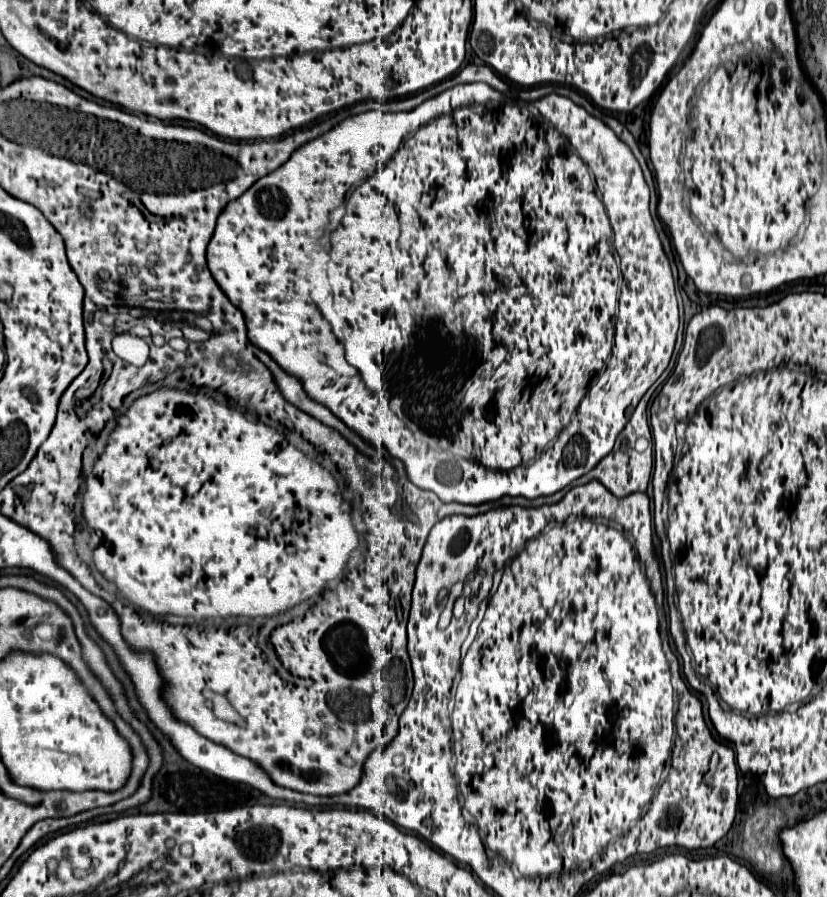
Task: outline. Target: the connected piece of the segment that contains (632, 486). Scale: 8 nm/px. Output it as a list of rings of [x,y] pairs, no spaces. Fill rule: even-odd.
[[[672,259],[671,265],[673,276],[676,278],[676,291],[678,291],[676,295],[680,314],[680,327],[677,334],[674,352],[667,369],[650,387],[650,389],[648,389],[648,391],[638,403],[636,411],[632,413],[632,417],[630,417],[630,421],[628,421],[628,425],[626,425],[620,435],[618,435],[612,451],[600,461],[600,465],[596,465],[596,469],[592,469],[592,471],[586,476],[580,477],[580,479],[575,480],[563,490],[558,491],[558,493],[554,493],[554,495],[548,495],[548,497],[538,497],[538,499],[526,499],[526,497],[510,497],[510,501],[504,501],[504,497],[502,497],[502,499],[498,501],[500,505],[522,505],[522,507],[538,507],[538,505],[544,505],[544,503],[558,503],[558,501],[560,501],[560,499],[562,499],[573,486],[584,485],[588,483],[588,481],[592,481],[592,479],[598,479],[598,481],[600,481],[600,483],[602,483],[602,485],[604,485],[608,491],[612,491],[616,497],[624,497],[624,495],[630,495],[630,493],[634,493],[634,491],[646,491],[646,487],[648,487],[648,481],[651,481],[654,459],[652,433],[649,427],[646,408],[656,389],[661,384],[663,384],[672,374],[680,351],[682,350],[684,341],[684,307],[683,299],[681,293],[679,292],[680,286],[678,285],[678,271],[676,270],[676,263],[674,259]],[[640,437],[646,437],[646,439],[650,442],[650,446],[646,449],[646,451],[642,451],[642,453],[638,453],[638,451],[636,451],[636,447],[634,447],[634,445],[636,445],[636,439],[640,439]]]

